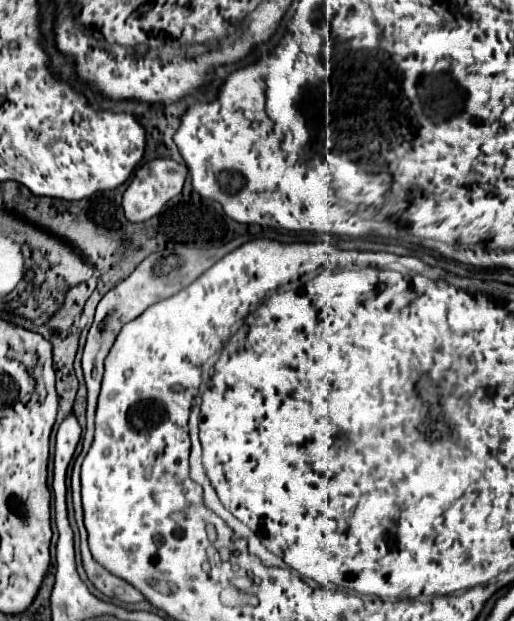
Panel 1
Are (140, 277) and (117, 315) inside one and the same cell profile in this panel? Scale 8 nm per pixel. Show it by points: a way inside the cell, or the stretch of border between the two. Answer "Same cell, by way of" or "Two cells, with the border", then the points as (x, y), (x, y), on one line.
Same cell, by way of (130, 296)

